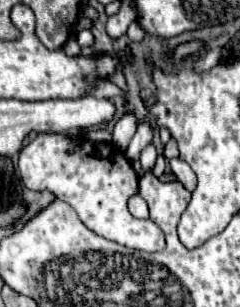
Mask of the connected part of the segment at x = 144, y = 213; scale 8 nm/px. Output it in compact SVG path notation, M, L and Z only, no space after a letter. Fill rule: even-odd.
M133 195L129 199L129 211L137 219L149 219L149 209L147 209L147 203L143 201L141 195Z

